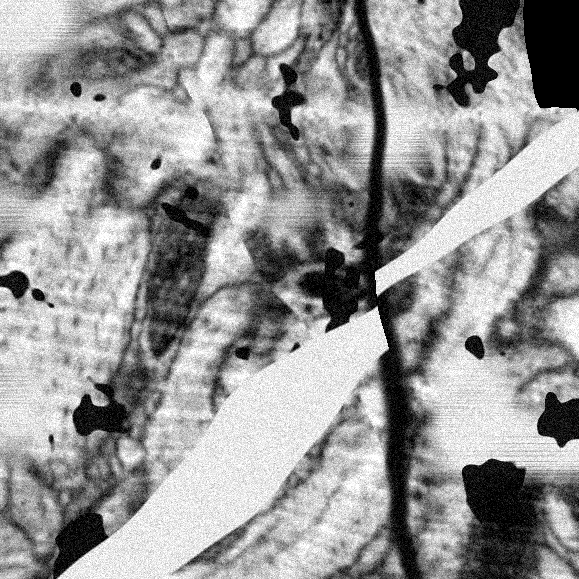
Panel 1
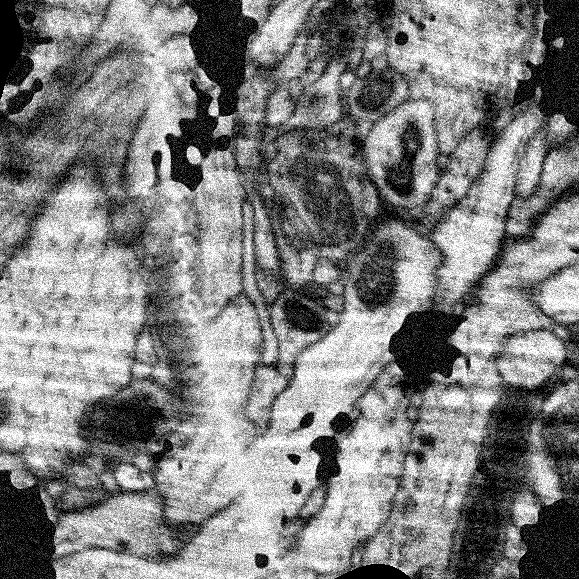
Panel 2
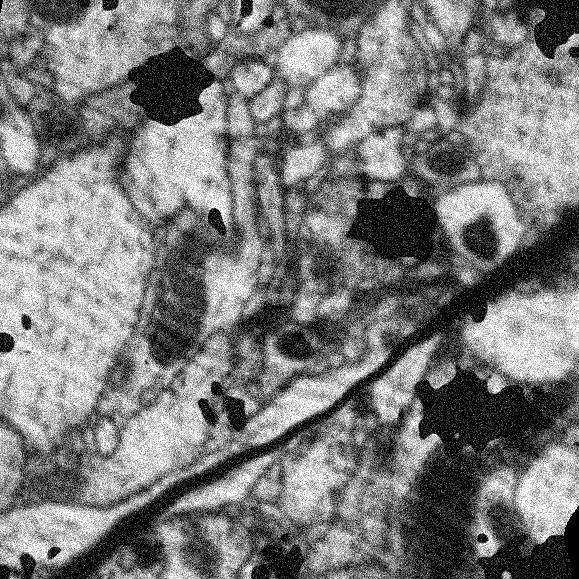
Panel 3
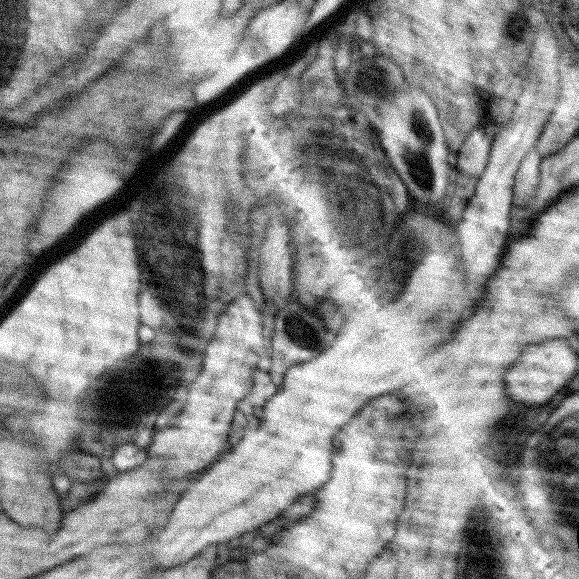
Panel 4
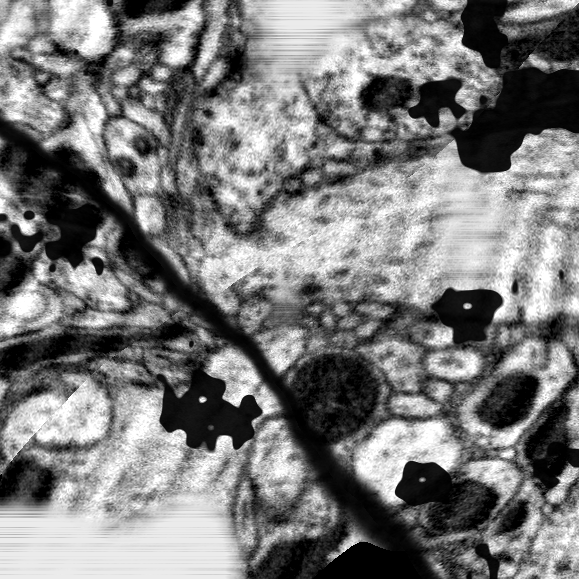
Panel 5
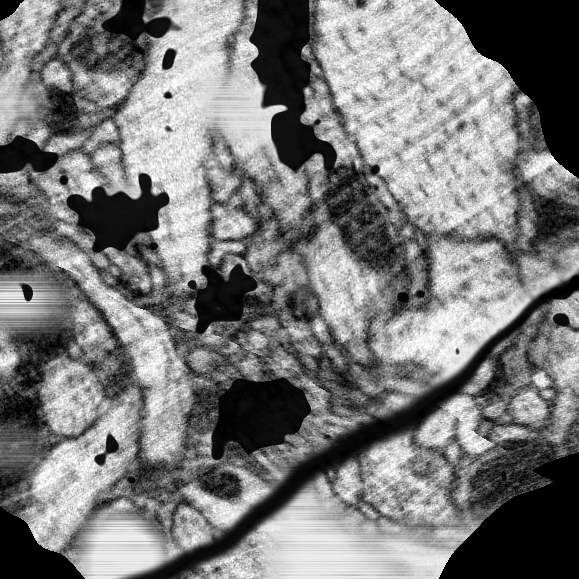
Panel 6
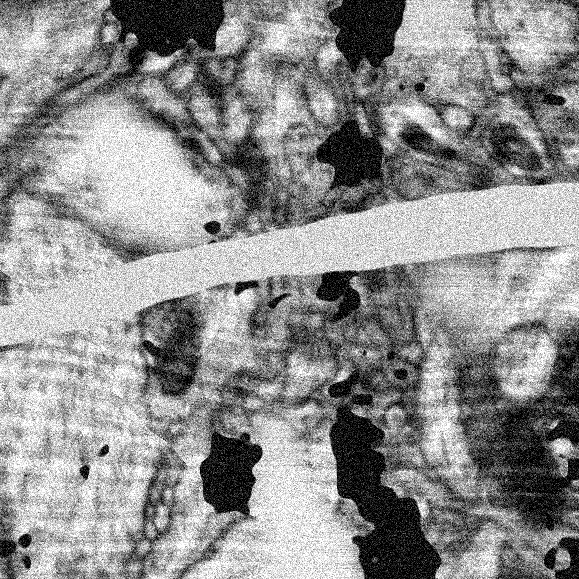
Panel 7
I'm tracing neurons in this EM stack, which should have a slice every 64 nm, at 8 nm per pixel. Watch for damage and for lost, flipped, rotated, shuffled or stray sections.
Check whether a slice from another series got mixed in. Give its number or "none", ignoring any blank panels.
5

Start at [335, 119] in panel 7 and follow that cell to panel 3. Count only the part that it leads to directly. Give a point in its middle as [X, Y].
[382, 159]

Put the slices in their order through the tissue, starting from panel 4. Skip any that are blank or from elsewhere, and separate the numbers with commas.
4, 2, 1, 3, 6, 7

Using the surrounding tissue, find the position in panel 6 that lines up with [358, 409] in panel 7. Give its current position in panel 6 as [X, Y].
[176, 276]

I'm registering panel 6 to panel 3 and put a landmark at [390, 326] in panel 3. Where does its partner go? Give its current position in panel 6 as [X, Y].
[218, 369]

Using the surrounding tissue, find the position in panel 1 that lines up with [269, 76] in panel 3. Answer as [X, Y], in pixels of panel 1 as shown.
[206, 43]

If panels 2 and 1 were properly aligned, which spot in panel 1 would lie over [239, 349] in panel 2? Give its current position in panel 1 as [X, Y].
[220, 331]

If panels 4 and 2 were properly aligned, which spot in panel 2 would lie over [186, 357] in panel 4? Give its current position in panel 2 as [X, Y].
[189, 390]

